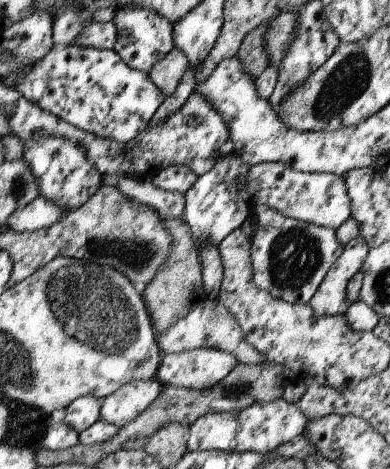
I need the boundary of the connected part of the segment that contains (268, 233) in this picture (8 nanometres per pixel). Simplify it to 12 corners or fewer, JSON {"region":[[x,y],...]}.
{"region":[[252,204],[256,286],[308,303],[343,254],[334,229]]}

